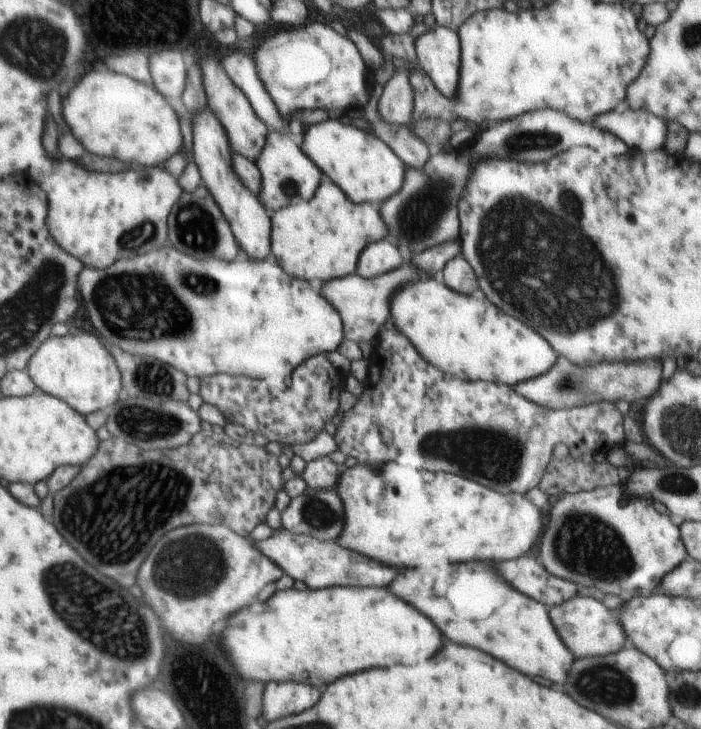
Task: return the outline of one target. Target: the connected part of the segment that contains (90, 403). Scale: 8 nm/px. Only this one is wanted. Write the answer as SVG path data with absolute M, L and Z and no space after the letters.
M84 332L74 336L69 333L61 337L50 336L30 357L26 370L36 387L62 399L82 415L110 410L123 385L114 356L110 356L96 336Z

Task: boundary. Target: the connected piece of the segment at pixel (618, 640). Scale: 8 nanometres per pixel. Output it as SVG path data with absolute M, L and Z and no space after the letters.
M578 596L562 601L562 604L549 607L549 615L558 634L562 634L562 642L576 658L606 656L620 650L628 642L618 612L608 610L592 597Z

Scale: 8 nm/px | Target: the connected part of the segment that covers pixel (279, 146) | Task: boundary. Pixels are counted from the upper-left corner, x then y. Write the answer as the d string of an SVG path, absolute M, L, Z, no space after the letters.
M269 129L265 145L255 160L261 175L260 196L256 194L259 201L275 211L278 208L287 207L294 202L309 201L316 192L323 174L321 170L300 150L296 142L286 138L280 131Z

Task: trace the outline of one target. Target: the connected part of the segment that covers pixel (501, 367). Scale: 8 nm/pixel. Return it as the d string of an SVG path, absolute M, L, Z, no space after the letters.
M423 276L421 280L408 281L408 284L404 284L404 288L398 288L390 304L390 318L395 329L402 332L414 344L414 348L422 354L423 359L426 358L426 362L458 378L498 382L498 384L508 384L511 387L517 385L518 382L547 373L555 365L557 352L536 330L500 312L486 298L478 300L474 296L462 296L442 284L443 280L439 276L432 279Z

